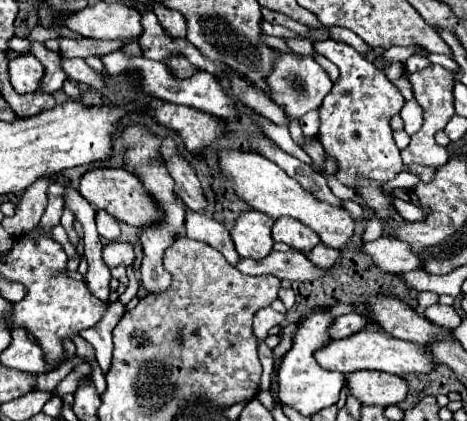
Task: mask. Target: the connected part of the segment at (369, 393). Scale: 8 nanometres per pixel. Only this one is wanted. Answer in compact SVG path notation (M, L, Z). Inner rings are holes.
M356 371L346 377L348 391L366 405L398 405L408 395L408 383L382 371Z

